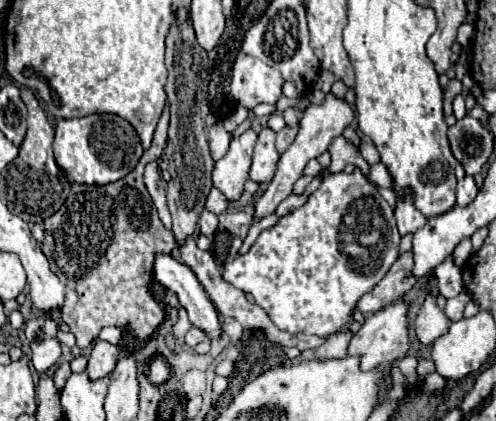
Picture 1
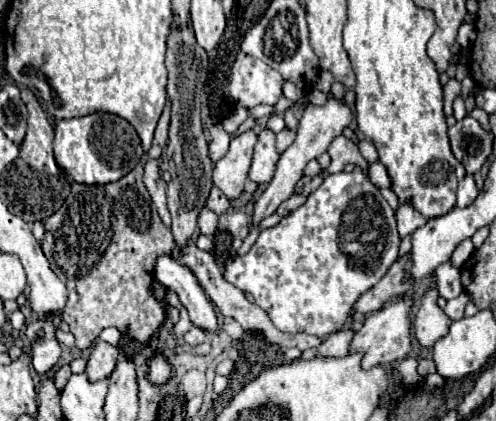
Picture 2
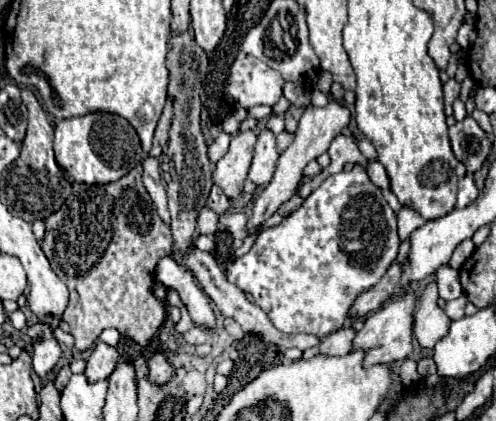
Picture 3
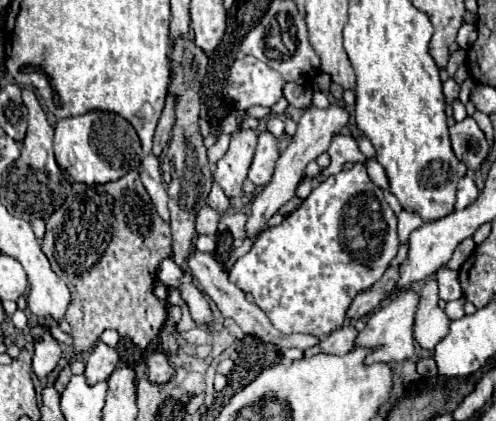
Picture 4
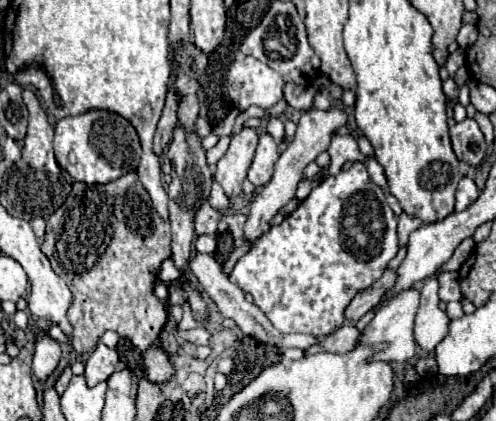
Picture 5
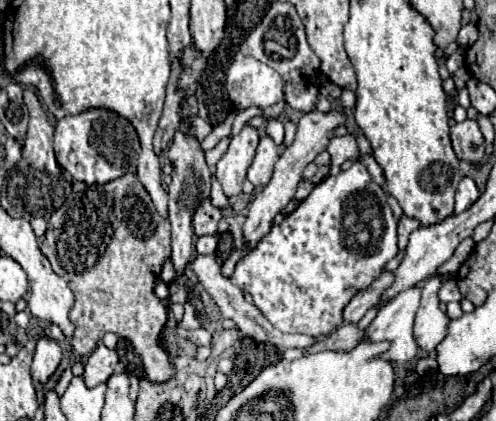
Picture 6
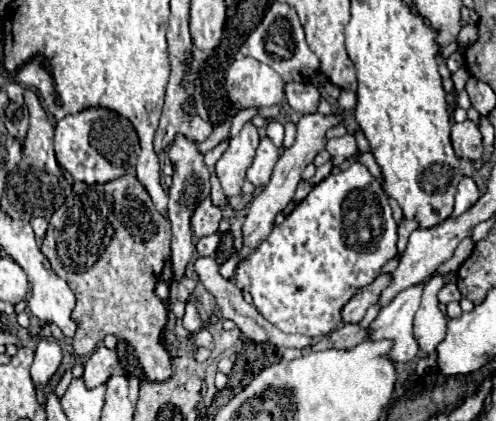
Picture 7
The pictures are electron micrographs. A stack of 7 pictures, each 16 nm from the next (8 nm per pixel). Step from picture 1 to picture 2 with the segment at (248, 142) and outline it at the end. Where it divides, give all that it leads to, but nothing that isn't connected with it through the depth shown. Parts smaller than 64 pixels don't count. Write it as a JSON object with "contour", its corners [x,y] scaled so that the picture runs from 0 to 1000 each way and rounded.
{"contour":[[[496,309],[480,323],[468,323],[460,366],[435,385],[427,428],[464,475],[488,461],[492,428],[500,423],[500,404],[508,385],[512,342],[516,342],[512,309]]]}

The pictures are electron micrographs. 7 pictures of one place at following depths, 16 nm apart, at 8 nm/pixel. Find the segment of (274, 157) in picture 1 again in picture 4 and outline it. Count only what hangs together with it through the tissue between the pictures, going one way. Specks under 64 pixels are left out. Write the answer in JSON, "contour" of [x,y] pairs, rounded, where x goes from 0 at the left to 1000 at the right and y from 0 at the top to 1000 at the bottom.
{"contour":[[[528,314],[520,323],[520,347],[516,347],[508,394],[500,404],[500,428],[512,432],[516,442],[536,442],[548,423],[560,371],[565,371],[565,361],[556,347],[556,328],[544,314]]]}

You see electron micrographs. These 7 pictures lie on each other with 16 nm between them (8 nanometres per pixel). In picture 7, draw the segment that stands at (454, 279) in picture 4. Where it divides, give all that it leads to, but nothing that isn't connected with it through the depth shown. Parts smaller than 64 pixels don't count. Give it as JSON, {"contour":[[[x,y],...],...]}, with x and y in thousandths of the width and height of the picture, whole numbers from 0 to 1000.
{"contour":[[[899,675],[899,679],[883,694],[883,713],[895,717],[895,722],[903,722],[903,717],[911,717],[911,713],[927,713],[927,708],[931,708],[931,703],[927,703],[927,689],[923,689],[919,675]]]}

